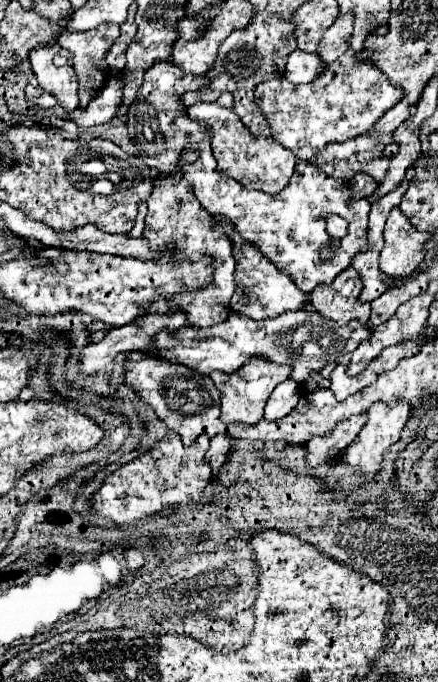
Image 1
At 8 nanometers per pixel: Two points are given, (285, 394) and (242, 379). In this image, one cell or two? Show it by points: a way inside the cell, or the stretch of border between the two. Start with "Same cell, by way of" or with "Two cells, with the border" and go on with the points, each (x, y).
Two cells, with the border (264, 417), (264, 409), (273, 390), (289, 379)

